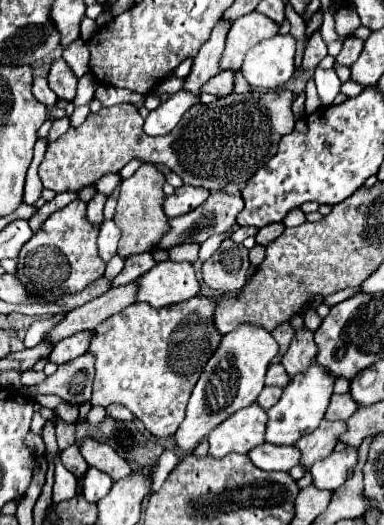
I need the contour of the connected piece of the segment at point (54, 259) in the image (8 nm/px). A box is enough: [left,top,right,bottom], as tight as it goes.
[17,201,105,295]

